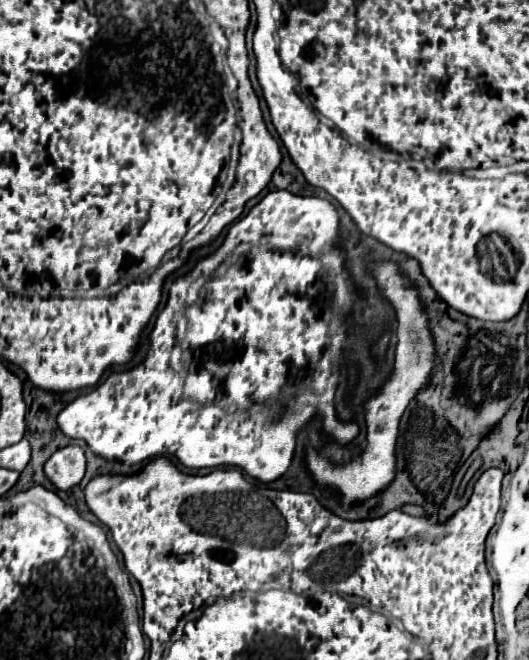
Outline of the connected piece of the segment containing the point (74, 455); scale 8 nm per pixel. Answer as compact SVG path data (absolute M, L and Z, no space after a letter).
M67 446L57 450L45 462L45 476L59 488L71 490L85 476L85 454L79 446Z

